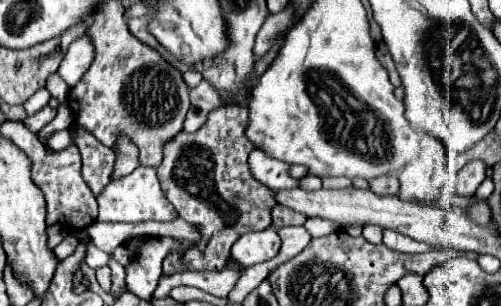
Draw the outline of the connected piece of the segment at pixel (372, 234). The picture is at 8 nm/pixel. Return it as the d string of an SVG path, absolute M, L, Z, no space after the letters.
M366 225L362 230L364 239L372 244L382 243L383 229L376 225Z

